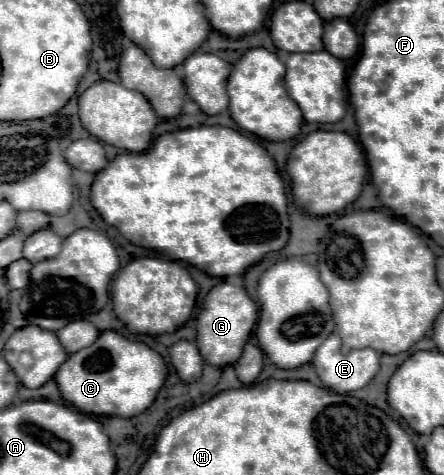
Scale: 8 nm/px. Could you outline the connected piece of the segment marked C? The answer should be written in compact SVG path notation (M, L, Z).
M102 331L88 349L68 355L54 379L62 397L84 413L136 417L154 403L166 375L168 367L158 351L142 341L130 341L116 331Z

